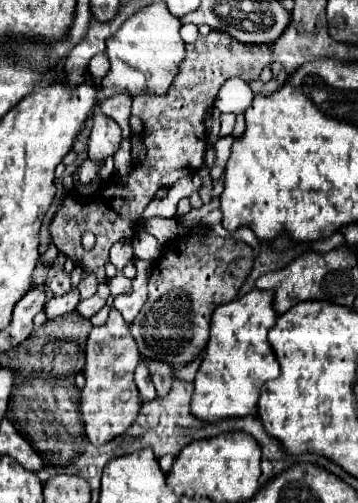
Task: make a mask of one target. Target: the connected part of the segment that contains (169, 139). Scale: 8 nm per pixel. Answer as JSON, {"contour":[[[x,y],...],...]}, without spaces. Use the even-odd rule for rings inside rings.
{"contour":[[[212,30],[206,36],[206,42],[206,48],[202,46],[190,50],[188,46],[188,54],[180,64],[180,74],[174,78],[168,94],[140,94],[134,98],[132,114],[144,122],[142,142],[146,144],[146,158],[140,164],[134,164],[124,178],[106,180],[104,186],[90,198],[80,198],[78,194],[68,192],[50,222],[54,246],[68,256],[74,266],[82,268],[82,274],[98,274],[98,282],[108,280],[108,276],[102,278],[102,274],[106,274],[104,266],[108,262],[110,246],[118,240],[132,240],[136,236],[136,222],[154,194],[160,188],[170,188],[178,178],[194,174],[204,164],[208,136],[204,120],[218,96],[220,86],[232,76],[252,82],[272,62],[270,44],[246,46],[228,34],[220,34],[220,30]],[[84,232],[92,232],[98,238],[90,252],[86,252],[80,244],[80,236]]]}

